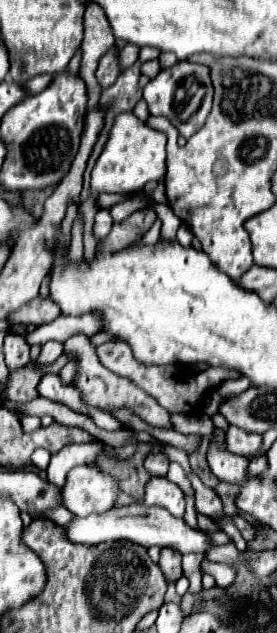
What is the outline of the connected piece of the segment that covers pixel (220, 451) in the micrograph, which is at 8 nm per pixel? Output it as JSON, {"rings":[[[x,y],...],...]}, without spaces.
{"rings":[[[215,428],[214,441],[210,443],[210,451],[208,451],[208,465],[214,471],[214,475],[230,485],[238,485],[244,487],[246,483],[250,483],[250,479],[254,479],[248,473],[248,461],[246,457],[234,455],[228,451],[225,441],[225,433]]]}

